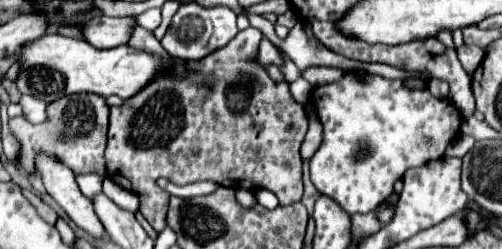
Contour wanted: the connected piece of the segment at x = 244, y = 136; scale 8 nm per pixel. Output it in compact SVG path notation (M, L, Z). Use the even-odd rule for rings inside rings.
M248 27L244 31L240 31L226 47L210 53L208 57L204 57L204 77L212 77L212 89L204 89L200 87L196 81L152 81L152 85L148 85L148 89L142 89L136 97L130 97L128 101L124 101L122 107L110 107L110 129L108 129L108 147L106 147L106 171L108 177L112 177L114 183L118 183L120 187L124 187L126 191L132 191L138 195L140 199L140 213L146 217L146 221L156 229L162 231L166 227L166 217L154 217L154 201L156 199L168 199L168 193L160 193L160 187L156 185L156 181L162 175L176 175L178 179L212 179L214 183L222 185L222 187L230 187L230 189L268 189L272 191L282 205L290 205L290 203L298 203L302 199L302 159L300 159L300 145L304 141L304 135L308 131L308 117L302 109L300 103L294 101L294 97L288 91L288 83L274 83L268 73L264 69L260 69L260 65L252 65L252 61L248 61L248 57L252 57L252 53L256 53L258 45L260 45L262 33L254 27Z

